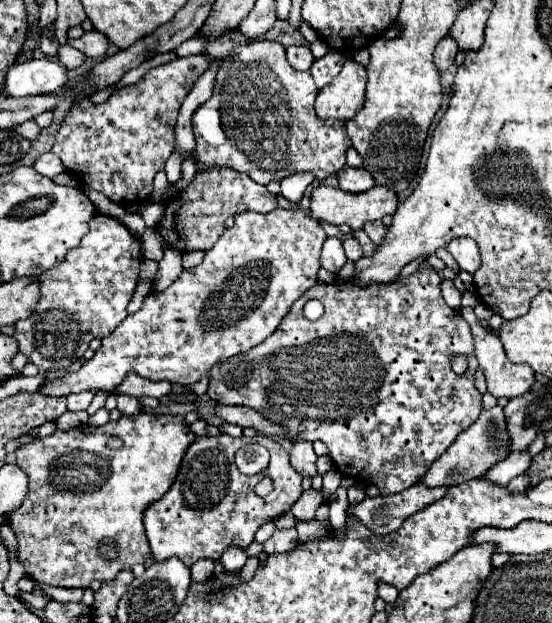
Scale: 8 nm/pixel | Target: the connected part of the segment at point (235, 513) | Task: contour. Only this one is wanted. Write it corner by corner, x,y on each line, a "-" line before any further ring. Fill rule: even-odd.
227,434
213,438
197,436
187,448
179,466
179,476
169,492
145,510
145,532
151,554
157,562
177,556
185,566
191,566
199,558
219,560
231,546
247,548
253,542
257,528
289,512
301,492
301,478
291,468
287,450
273,438
261,434
255,438
233,438
-
247,442
259,442
271,452
269,466
255,476
245,476
235,466
235,452
-
265,476
273,480
273,492
261,498
255,494
255,486
-
193,480
195,490
191,488

